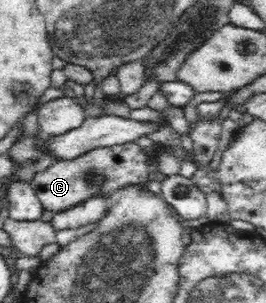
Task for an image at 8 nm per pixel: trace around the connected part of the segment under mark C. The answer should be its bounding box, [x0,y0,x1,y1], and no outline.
[29,143,157,214]

